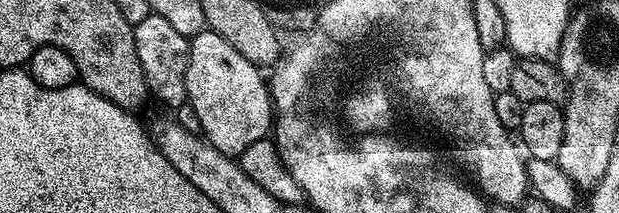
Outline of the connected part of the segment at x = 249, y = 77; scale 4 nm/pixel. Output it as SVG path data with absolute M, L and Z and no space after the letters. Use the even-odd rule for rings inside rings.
M208 28L189 38L187 105L195 108L205 141L230 156L240 156L251 144L269 138L274 125L270 85L264 82L258 67Z

